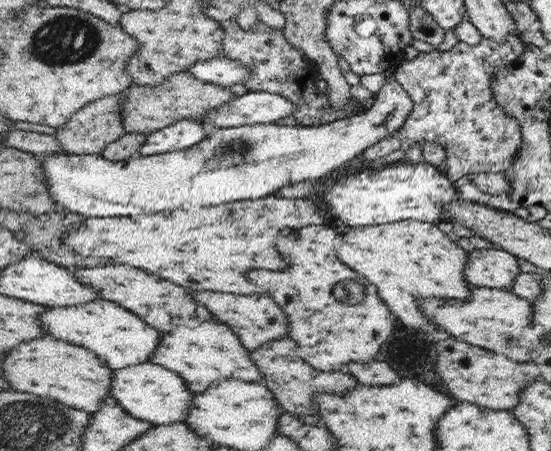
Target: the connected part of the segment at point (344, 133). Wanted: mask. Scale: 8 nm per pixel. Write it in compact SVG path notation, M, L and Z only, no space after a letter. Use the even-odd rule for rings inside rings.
M392 72L387 73L385 84L373 100L357 114L319 126L288 126L257 123L240 127L220 128L202 142L187 150L171 151L167 154L132 157L112 161L100 153L74 155L68 153L46 153L37 155L43 163L42 171L47 179L50 197L78 215L86 218L120 217L140 215L150 211L168 211L170 201L178 199L190 205L218 205L241 199L260 199L276 193L291 183L330 177L344 162L354 159L378 142L390 138L398 131L412 112L413 102L408 92L394 80Z

